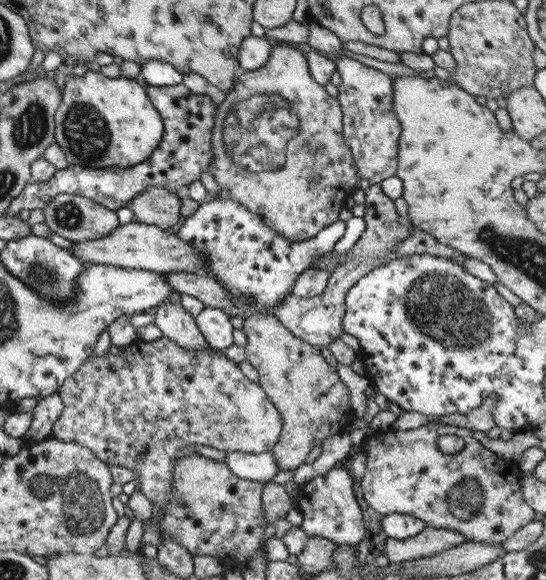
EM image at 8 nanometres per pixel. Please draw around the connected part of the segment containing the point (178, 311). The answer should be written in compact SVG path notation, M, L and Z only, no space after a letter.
M165 301L159 304L153 312L155 317L155 326L161 330L163 337L170 338L175 344L182 346L184 349L211 349L205 337L201 334L199 327L195 323L195 318L191 317L190 314L181 306L179 302Z

